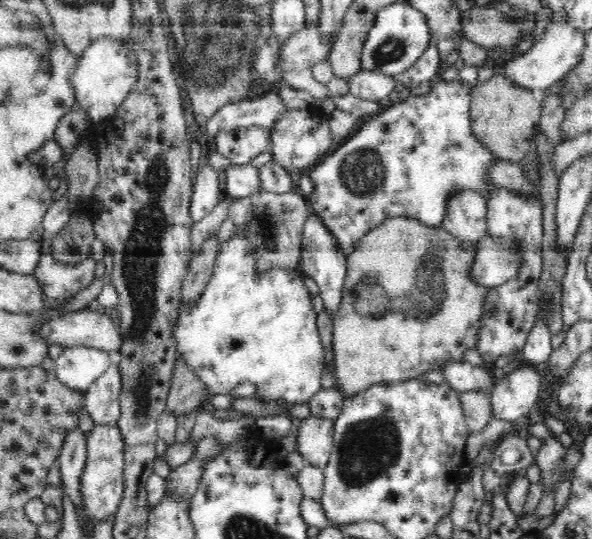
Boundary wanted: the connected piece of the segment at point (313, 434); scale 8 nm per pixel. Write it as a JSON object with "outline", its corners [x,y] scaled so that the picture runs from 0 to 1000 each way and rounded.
{"outline":[[[524,772],[508,777],[502,837],[524,863],[542,870],[554,861],[563,831],[564,777]]]}

